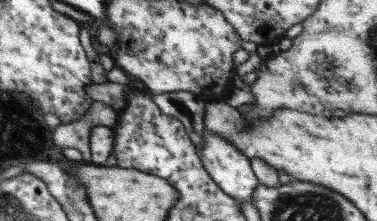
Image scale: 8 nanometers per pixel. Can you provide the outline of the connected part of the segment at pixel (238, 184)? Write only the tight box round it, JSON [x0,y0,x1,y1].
[198,131,258,203]

